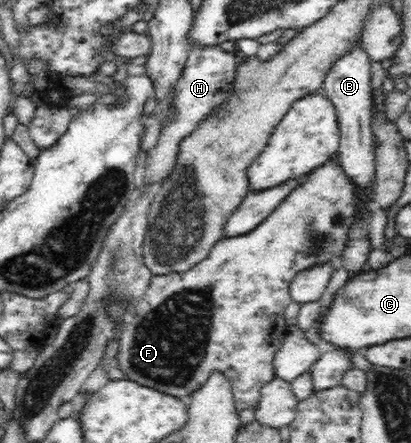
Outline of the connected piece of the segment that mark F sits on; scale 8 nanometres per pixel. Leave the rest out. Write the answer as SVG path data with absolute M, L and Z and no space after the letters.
M333 158L306 175L305 181L301 181L301 185L293 189L289 193L289 197L286 197L285 201L282 201L273 210L273 213L270 213L269 217L266 217L265 221L262 221L255 229L235 237L225 237L218 241L210 249L208 256L189 271L171 272L160 276L153 275L147 289L145 289L145 293L135 303L132 317L120 333L118 345L118 351L120 352L116 357L118 367L125 373L127 379L129 377L133 377L135 381L139 379L137 381L139 385L145 385L145 387L151 387L151 389L157 389L157 391L163 391L163 393L169 393L169 395L175 395L175 397L189 397L189 389L197 389L197 385L200 388L213 372L225 373L225 377L228 377L229 384L231 384L234 405L237 406L238 414L241 411L247 411L247 409L256 410L259 407L259 401L261 401L263 386L276 378L273 355L282 344L290 326L290 323L285 319L285 308L291 302L289 289L291 280L297 276L298 272L313 267L313 265L321 264L321 261L338 263L341 251L347 245L349 227L357 217L357 201L356 185L353 185L352 181L349 180L349 176L345 174L345 169L341 168L340 163L334 161Z

